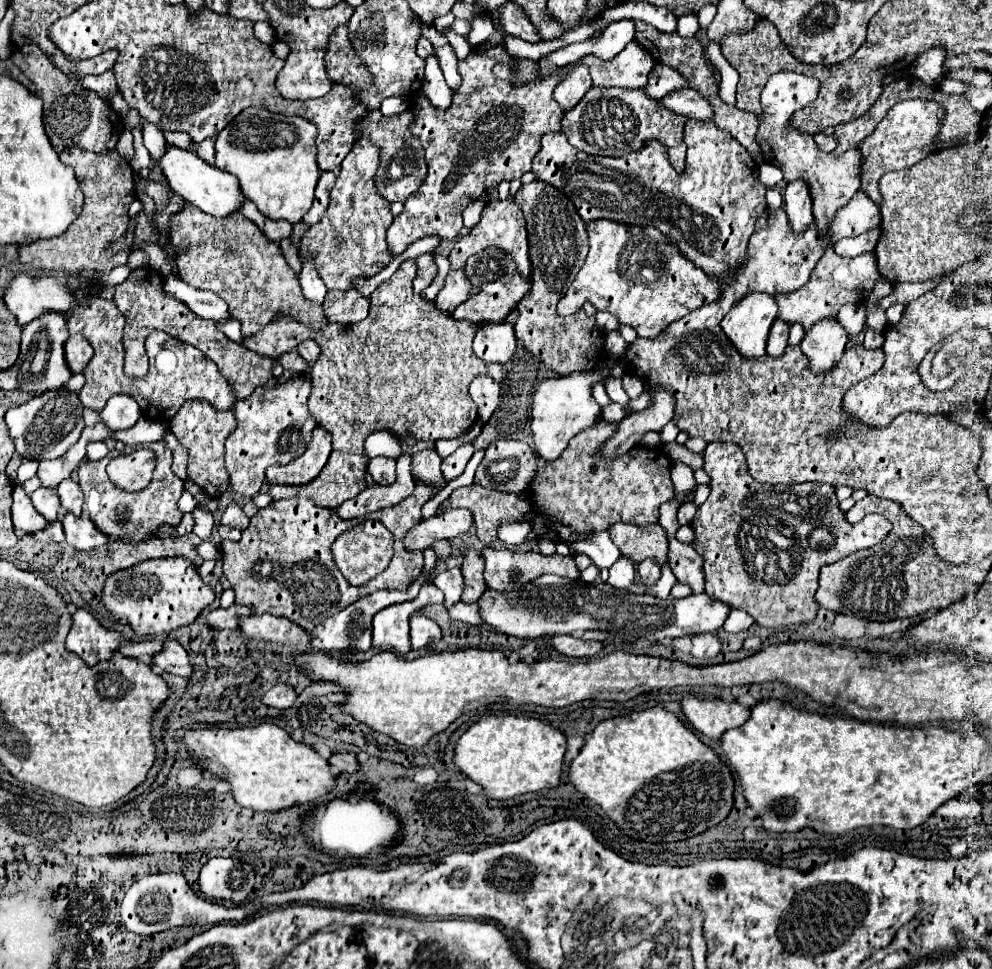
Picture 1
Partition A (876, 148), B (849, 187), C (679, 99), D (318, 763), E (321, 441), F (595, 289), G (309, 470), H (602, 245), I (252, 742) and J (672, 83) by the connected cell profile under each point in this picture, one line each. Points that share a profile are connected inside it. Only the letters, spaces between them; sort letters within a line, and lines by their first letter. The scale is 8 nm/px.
A
B
C
D I
E G
F H
J

